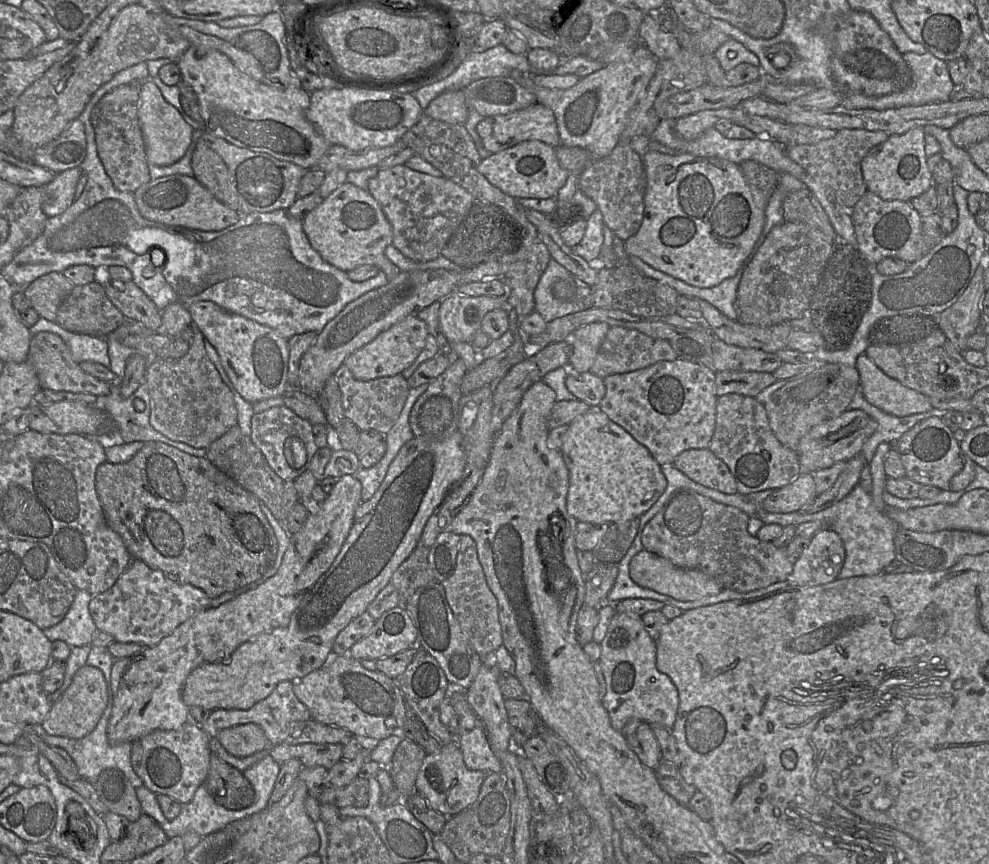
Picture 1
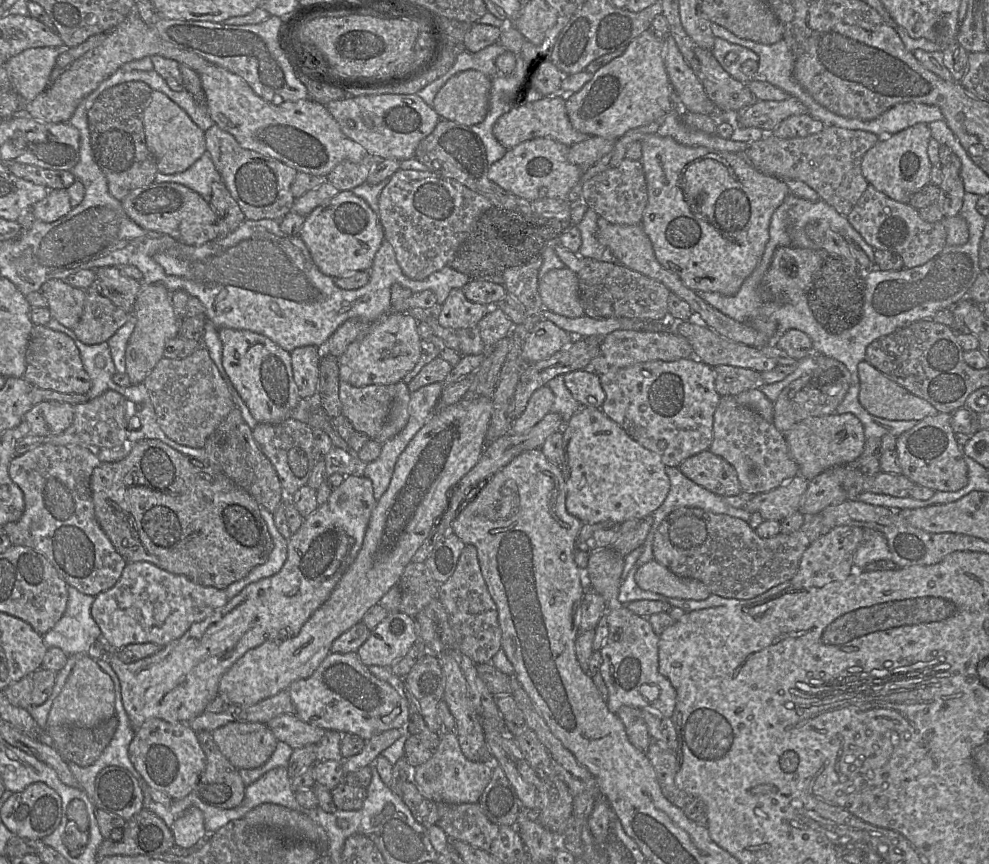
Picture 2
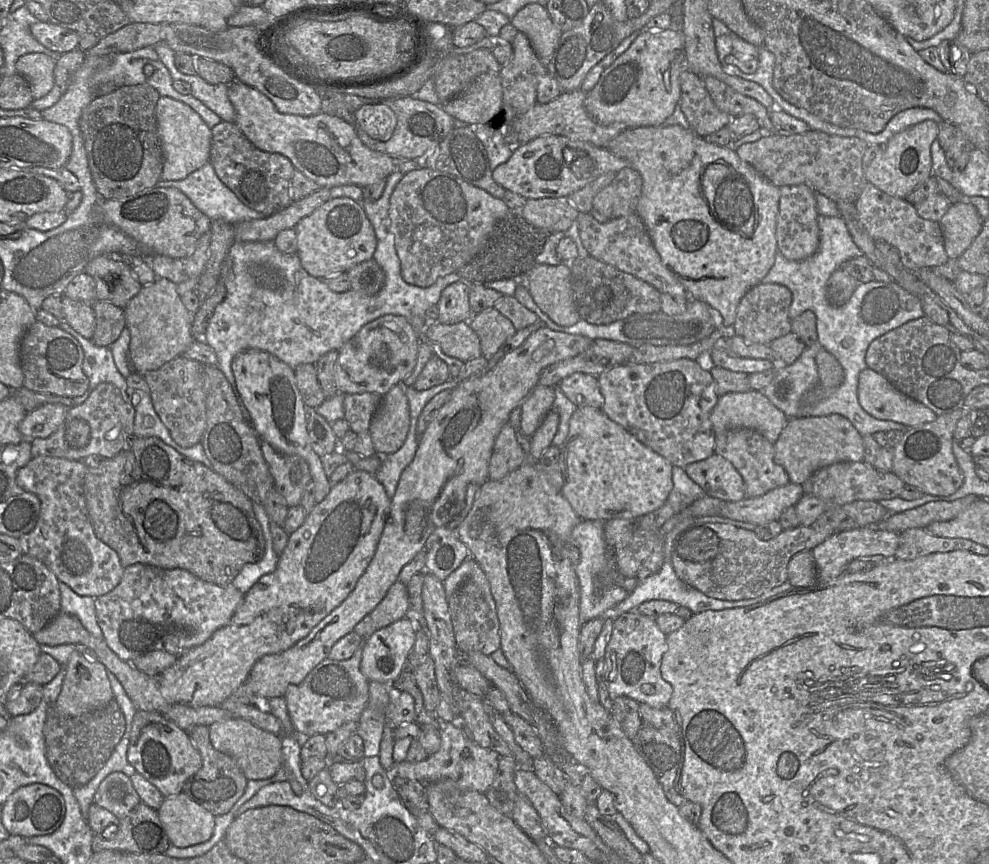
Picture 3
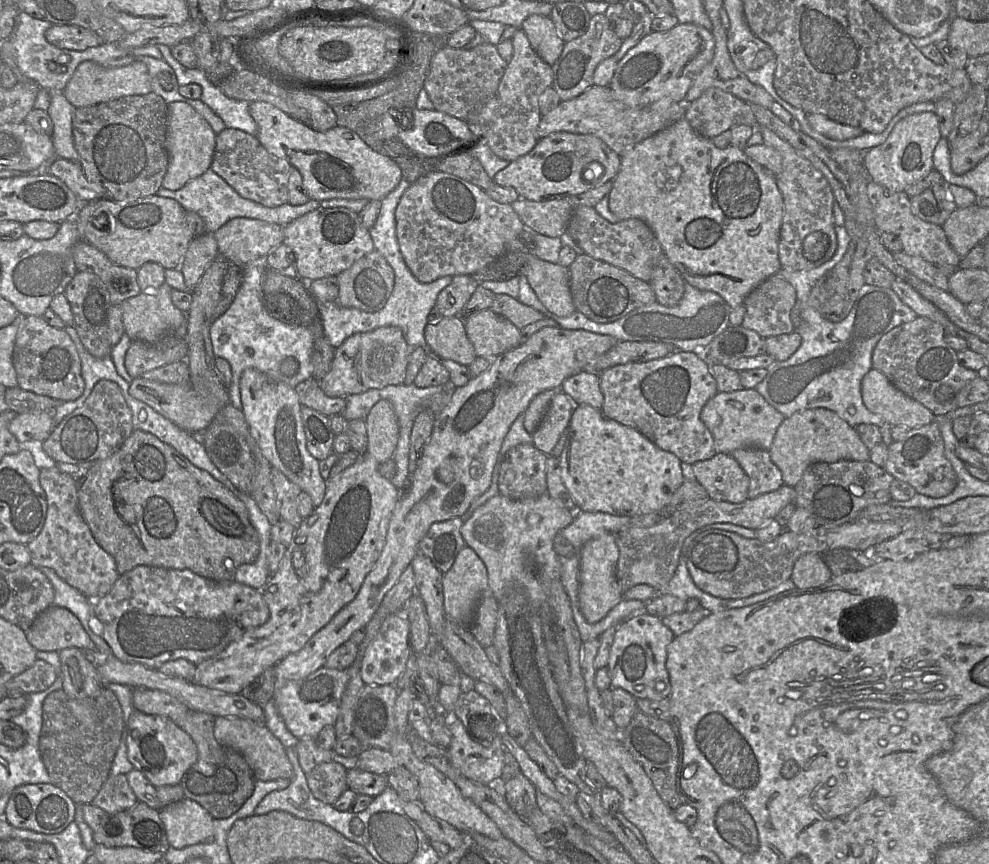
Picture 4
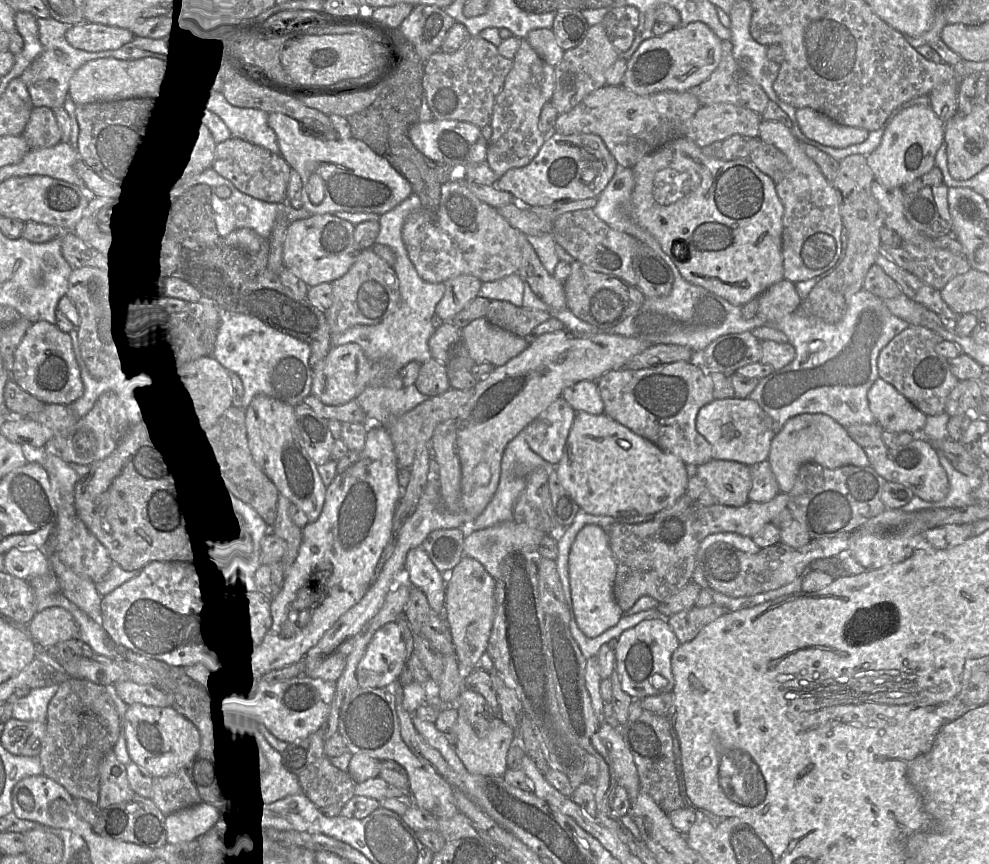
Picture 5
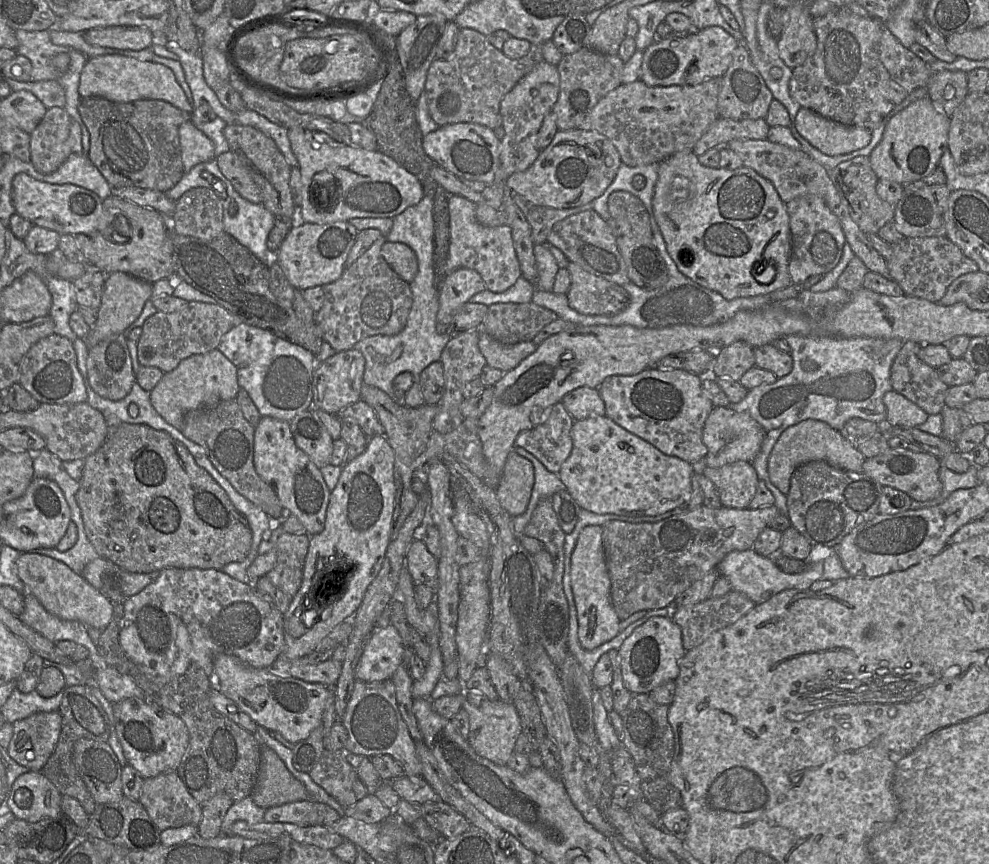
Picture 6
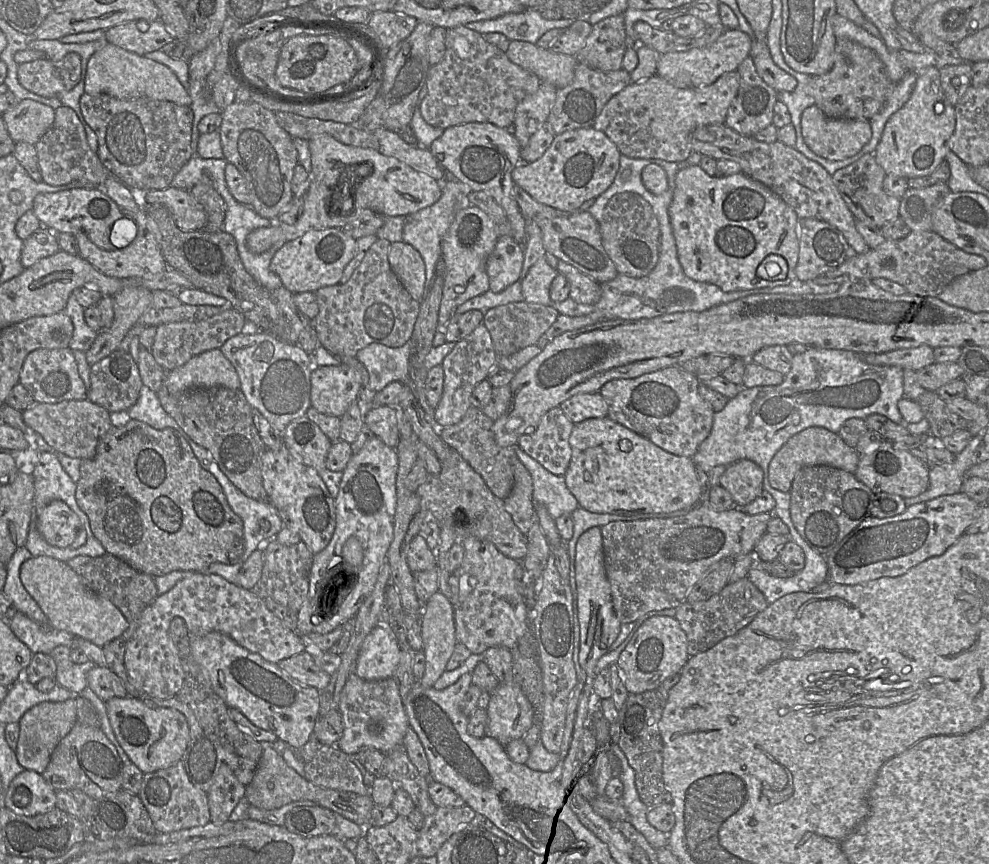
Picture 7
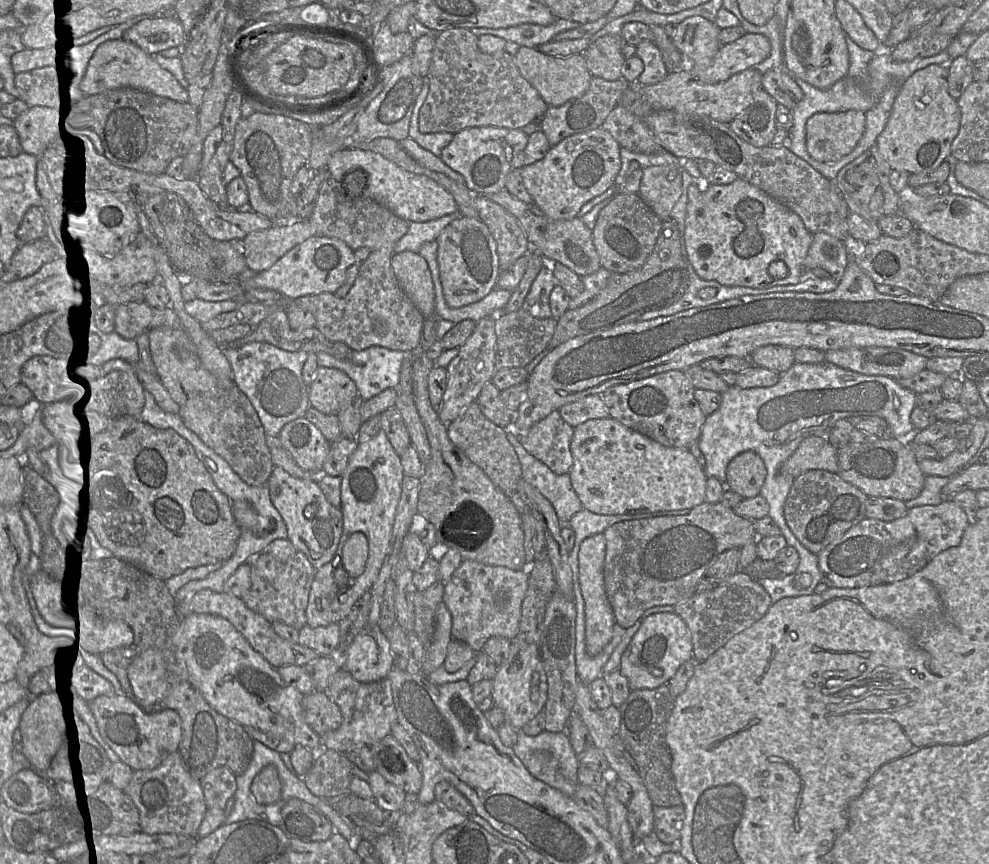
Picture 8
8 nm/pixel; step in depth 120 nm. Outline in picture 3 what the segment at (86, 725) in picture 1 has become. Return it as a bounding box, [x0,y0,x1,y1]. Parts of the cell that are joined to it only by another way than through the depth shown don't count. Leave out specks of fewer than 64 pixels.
[55,648,114,716]

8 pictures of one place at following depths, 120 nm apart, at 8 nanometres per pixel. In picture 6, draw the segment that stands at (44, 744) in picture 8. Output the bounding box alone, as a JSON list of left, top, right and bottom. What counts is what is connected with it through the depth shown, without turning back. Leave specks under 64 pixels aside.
[7,711,62,771]

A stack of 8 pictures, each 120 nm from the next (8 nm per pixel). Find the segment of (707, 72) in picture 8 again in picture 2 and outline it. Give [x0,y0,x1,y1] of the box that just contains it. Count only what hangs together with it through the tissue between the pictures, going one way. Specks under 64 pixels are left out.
[566,30,676,140]

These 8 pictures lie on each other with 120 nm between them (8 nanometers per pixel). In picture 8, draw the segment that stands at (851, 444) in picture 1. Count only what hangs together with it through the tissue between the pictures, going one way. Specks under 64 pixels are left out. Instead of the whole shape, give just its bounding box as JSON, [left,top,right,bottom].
[780,436,838,478]

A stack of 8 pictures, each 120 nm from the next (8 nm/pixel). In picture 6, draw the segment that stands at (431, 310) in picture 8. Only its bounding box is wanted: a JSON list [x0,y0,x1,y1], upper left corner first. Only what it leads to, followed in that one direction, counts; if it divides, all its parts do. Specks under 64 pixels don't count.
[381,242,418,284]

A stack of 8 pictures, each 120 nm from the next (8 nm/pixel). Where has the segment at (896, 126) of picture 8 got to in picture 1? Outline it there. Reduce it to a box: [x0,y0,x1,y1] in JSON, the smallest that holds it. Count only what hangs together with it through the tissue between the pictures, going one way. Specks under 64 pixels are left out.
[861,127,933,202]

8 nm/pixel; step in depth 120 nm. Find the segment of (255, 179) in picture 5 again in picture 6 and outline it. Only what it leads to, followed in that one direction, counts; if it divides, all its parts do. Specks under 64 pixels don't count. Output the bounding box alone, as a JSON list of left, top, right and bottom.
[216,150,262,203]

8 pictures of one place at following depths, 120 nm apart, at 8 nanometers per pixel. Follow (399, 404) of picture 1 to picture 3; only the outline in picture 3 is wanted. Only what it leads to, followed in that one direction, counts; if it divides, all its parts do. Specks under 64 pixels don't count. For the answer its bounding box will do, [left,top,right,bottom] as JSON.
[344,392,383,432]

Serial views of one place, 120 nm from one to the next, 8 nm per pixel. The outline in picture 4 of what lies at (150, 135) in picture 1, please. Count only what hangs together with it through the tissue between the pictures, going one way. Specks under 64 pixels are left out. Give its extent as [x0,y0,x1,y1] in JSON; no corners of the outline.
[162,102,216,190]

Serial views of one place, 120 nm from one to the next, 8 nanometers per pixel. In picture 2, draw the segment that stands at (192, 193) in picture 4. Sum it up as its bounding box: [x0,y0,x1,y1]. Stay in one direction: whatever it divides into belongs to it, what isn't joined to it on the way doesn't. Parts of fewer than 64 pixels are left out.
[154,153,223,202]

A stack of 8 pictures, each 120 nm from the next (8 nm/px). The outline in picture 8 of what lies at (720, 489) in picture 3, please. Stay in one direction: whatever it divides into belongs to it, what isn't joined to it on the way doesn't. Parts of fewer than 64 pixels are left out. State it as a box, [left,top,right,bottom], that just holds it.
[725,451,767,499]

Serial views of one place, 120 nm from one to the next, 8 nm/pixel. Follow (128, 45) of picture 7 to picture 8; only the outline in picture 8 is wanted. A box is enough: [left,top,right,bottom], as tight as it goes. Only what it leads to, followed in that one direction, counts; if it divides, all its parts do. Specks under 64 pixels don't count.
[123,16,186,55]

